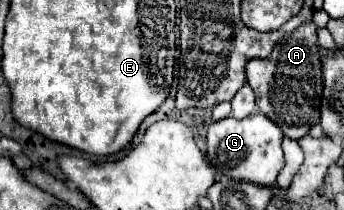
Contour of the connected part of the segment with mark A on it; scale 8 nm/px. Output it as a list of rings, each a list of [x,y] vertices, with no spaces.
[[[306,22],[294,32],[282,36],[268,58],[254,58],[246,64],[246,80],[256,94],[256,106],[274,124],[282,128],[288,138],[302,138],[320,120],[322,100],[322,60],[316,36],[316,24]]]

